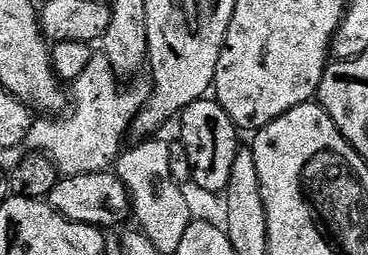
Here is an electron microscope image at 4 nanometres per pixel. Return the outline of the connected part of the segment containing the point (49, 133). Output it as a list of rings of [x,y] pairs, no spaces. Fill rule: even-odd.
[[[105,51],[91,53],[87,69],[72,82],[68,111],[55,118],[33,119],[23,147],[48,157],[63,177],[107,171],[120,156],[124,136],[146,99],[145,89],[118,90],[118,84]]]

